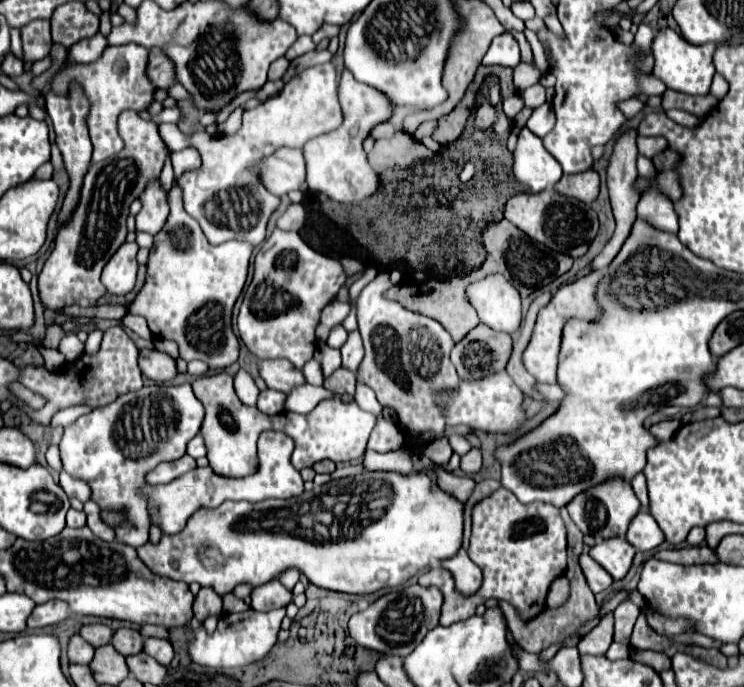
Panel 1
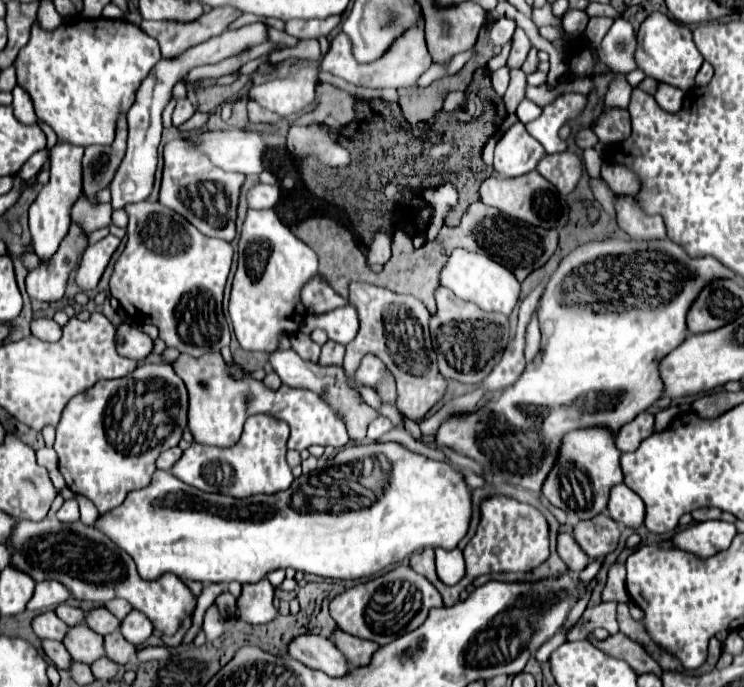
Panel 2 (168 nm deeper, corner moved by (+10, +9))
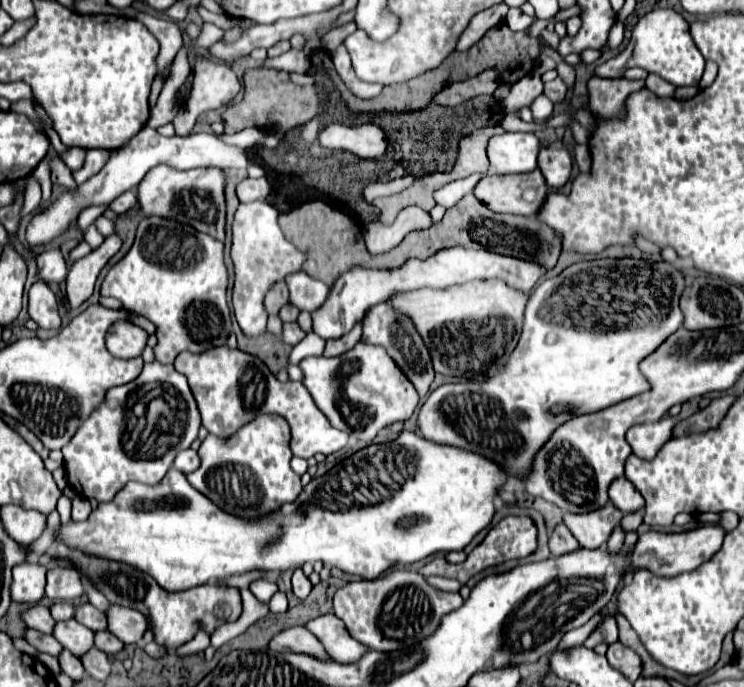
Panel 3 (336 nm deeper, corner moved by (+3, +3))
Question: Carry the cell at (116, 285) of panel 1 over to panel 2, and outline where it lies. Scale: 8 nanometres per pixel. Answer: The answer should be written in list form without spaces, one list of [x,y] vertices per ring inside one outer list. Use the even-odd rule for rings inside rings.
[[[106,236],[100,242],[92,244],[86,248],[86,252],[80,258],[78,270],[76,270],[76,286],[80,290],[94,290],[98,286],[98,280],[112,258],[114,250],[118,248],[120,238],[116,236]]]

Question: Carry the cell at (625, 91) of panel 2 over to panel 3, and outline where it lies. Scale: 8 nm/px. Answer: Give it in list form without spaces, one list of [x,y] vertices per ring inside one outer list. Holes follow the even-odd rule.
[[[657,8],[649,14],[645,14],[637,26],[633,28],[633,52],[627,52],[629,58],[623,60],[625,52],[621,52],[617,58],[601,64],[595,72],[599,78],[623,78],[623,72],[627,68],[643,68],[651,74],[661,76],[663,80],[671,82],[673,86],[697,86],[701,76],[703,76],[703,68],[705,68],[705,58],[699,52],[699,48],[695,46],[691,34],[689,34],[689,24],[685,22],[685,18],[673,10],[663,10]]]

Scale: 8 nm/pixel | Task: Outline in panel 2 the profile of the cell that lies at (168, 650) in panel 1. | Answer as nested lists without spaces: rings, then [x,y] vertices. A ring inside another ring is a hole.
[[[132,608],[132,612],[126,614],[126,618],[120,622],[120,632],[128,642],[138,646],[150,638],[152,622],[146,618],[146,614]]]

